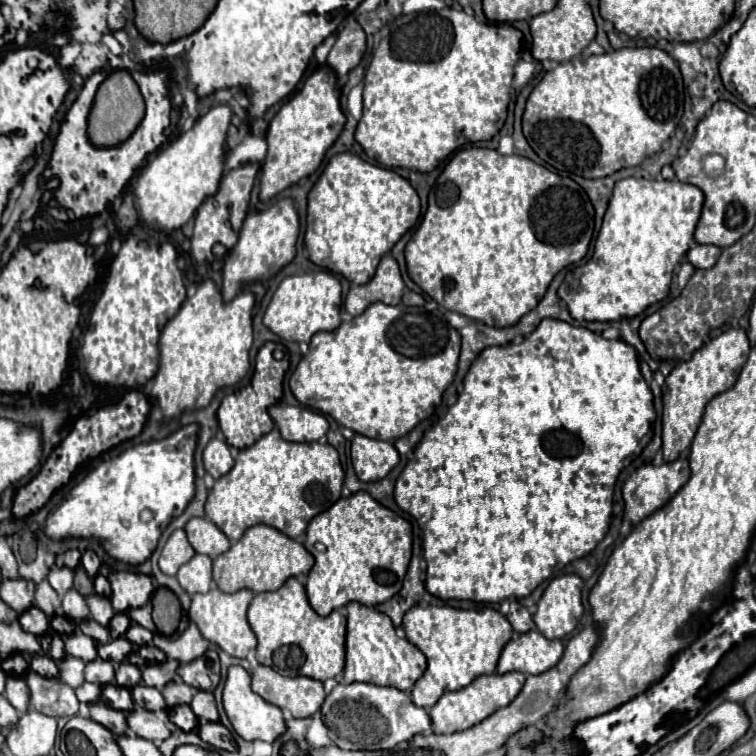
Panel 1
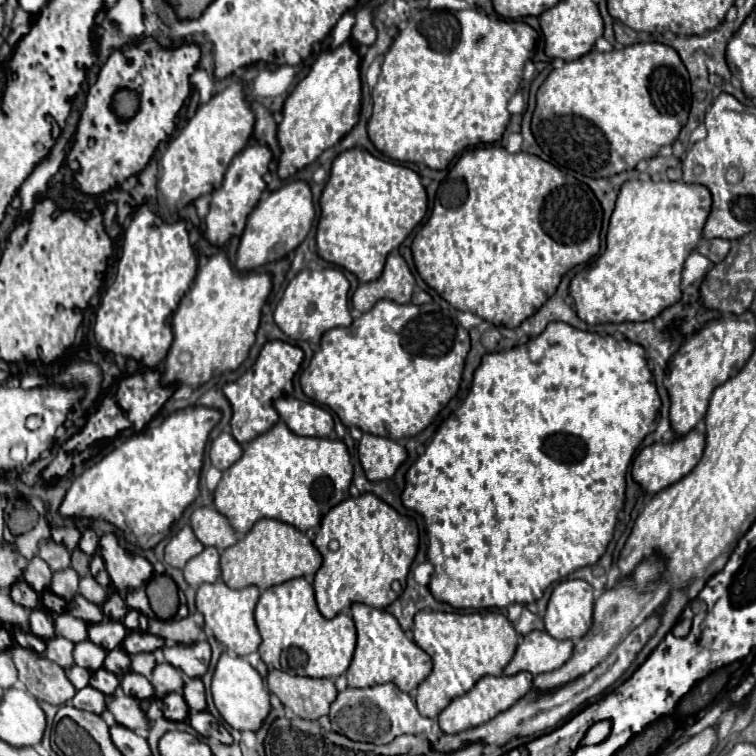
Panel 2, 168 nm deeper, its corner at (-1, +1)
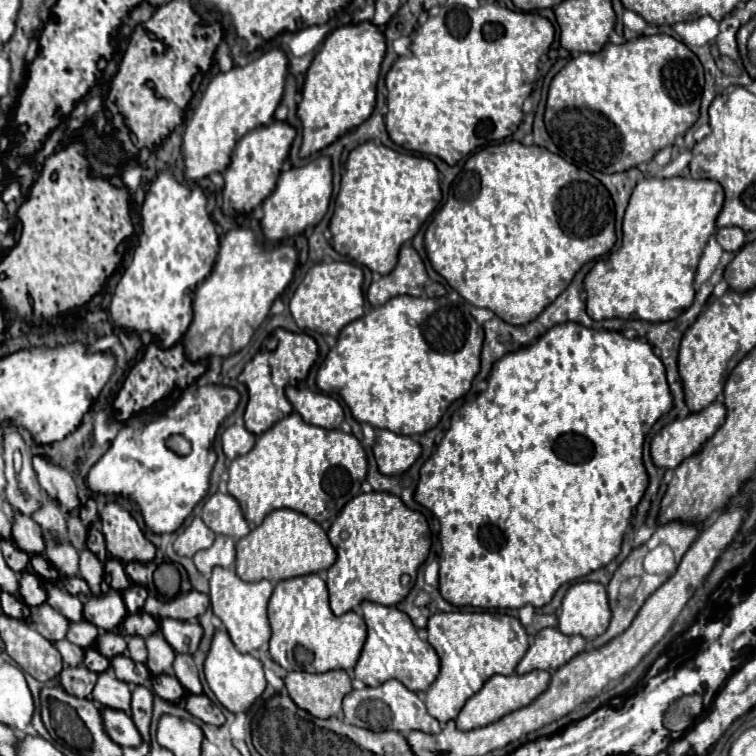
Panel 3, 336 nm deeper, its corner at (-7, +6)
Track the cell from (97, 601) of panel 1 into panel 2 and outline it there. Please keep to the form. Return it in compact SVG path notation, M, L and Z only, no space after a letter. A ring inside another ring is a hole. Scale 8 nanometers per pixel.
M86 575L84 579L80 579L80 595L86 597L88 601L92 601L94 605L102 607L102 603L106 601L106 595L110 595L110 591L106 587L98 585L92 575Z

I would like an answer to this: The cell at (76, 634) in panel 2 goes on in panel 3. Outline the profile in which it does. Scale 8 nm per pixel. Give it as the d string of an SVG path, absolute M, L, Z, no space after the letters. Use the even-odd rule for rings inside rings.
M46 584L46 602L56 608L60 614L64 614L68 620L74 620L74 622L80 622L82 620L82 598L80 596L74 596L70 594L66 588L58 586L58 584Z

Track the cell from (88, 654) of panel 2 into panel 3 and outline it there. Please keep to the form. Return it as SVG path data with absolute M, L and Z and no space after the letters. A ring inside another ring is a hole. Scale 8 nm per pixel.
M80 620L80 622L68 622L68 632L66 638L80 646L80 648L90 648L96 646L96 638L98 638L98 628L92 626L92 622L88 620Z

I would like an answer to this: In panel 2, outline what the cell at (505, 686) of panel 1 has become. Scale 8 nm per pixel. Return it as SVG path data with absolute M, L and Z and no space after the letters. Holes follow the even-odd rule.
M520 671L512 677L506 677L506 675L490 677L490 675L486 675L480 681L476 681L476 685L468 693L450 701L450 705L438 715L438 725L448 735L456 735L456 733L474 729L474 727L490 721L492 717L496 717L500 711L508 709L516 701L520 701L530 691L530 687L532 687L532 675L528 671Z

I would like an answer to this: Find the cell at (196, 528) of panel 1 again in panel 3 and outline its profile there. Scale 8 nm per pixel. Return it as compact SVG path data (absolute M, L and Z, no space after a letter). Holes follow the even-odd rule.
M216 492L210 498L206 498L202 508L202 520L216 534L232 536L236 540L250 532L250 524L246 522L240 504L230 494Z

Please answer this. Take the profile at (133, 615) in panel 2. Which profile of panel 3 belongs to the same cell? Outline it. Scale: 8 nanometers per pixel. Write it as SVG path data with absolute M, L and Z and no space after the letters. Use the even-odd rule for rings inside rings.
M132 582L132 584L128 586L128 590L122 592L122 596L124 596L126 608L128 608L132 614L136 614L136 612L142 610L142 606L144 606L144 602L146 602L146 596L148 596L148 590L146 590L144 586Z

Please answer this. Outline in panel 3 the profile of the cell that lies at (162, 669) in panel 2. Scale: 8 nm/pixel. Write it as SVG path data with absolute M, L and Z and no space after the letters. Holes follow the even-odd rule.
M156 630L156 634L150 634L146 638L146 648L148 648L148 662L146 662L148 670L154 676L156 674L170 674L176 652L172 650L172 646L168 646L168 642L160 634L160 630Z

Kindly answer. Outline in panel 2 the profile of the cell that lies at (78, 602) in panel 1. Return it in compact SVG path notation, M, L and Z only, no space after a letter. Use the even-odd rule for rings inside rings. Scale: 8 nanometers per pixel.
M66 569L66 571L54 573L50 591L56 593L58 597L62 597L66 603L70 603L78 595L78 583L80 583L78 573L74 569Z

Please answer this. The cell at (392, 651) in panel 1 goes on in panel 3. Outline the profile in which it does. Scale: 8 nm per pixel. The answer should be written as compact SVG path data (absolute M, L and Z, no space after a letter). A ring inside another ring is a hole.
M364 602L362 614L368 626L368 638L362 656L354 668L354 676L366 686L380 686L386 680L396 678L412 692L424 692L440 672L440 660L436 650L428 642L420 640L412 620L394 606Z

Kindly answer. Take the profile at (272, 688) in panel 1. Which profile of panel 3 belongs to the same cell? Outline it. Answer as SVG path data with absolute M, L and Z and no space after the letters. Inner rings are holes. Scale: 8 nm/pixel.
M330 670L324 674L288 672L284 678L290 698L316 718L330 718L342 712L342 698L352 690L346 670Z

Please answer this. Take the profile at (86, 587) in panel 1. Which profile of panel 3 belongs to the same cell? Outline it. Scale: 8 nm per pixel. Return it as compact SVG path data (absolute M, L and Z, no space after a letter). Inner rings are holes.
M76 510L68 512L66 524L68 524L68 540L70 540L70 544L72 544L76 550L82 550L82 548L86 546L86 532L88 532L88 526L84 526L84 522L80 522Z

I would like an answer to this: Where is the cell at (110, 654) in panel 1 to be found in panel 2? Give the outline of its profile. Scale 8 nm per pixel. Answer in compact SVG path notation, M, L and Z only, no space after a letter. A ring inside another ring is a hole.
M104 619L102 623L88 625L88 635L90 635L90 641L96 643L98 647L112 651L122 645L122 639L126 639L126 627L120 621Z

